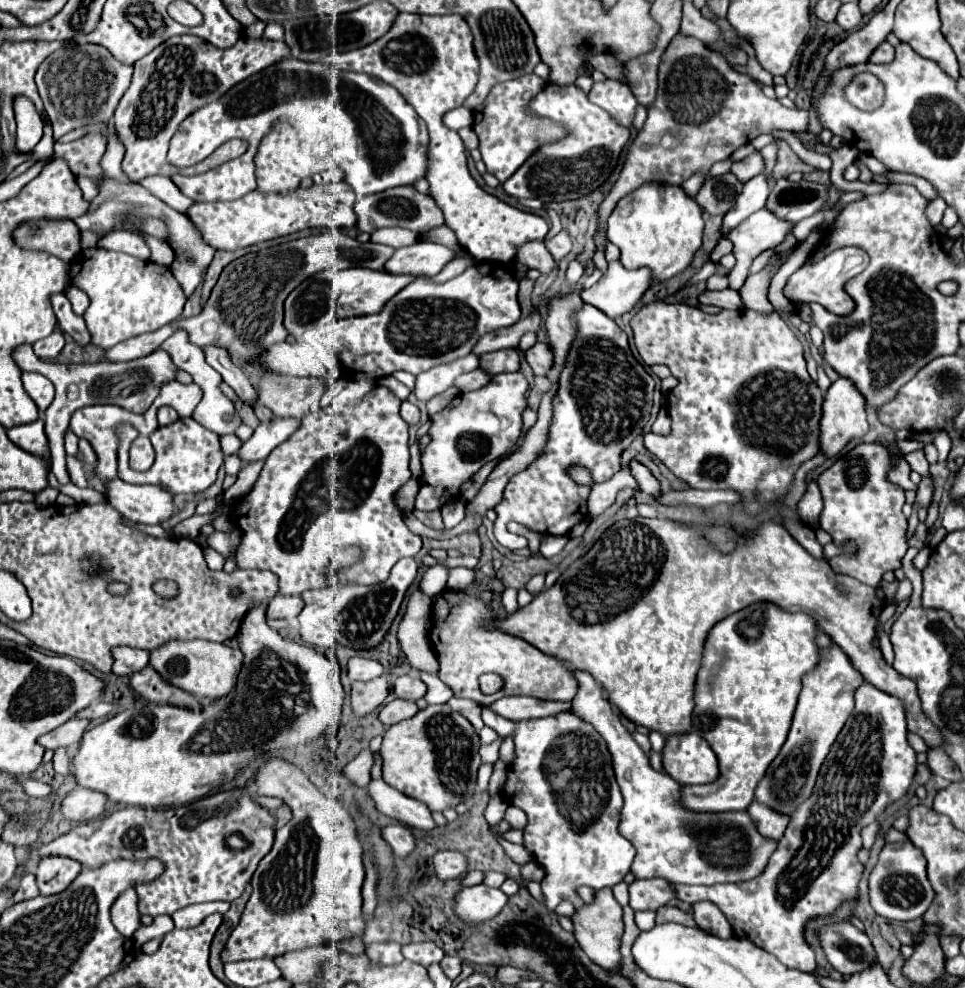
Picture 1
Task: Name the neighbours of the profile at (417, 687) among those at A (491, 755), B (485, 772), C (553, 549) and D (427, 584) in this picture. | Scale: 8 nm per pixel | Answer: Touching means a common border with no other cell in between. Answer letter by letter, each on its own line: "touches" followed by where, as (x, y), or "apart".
A: apart
B: apart
C: apart
D: apart

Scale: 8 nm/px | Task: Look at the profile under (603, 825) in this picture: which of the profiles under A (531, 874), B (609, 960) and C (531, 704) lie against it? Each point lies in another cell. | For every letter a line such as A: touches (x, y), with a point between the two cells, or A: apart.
A: touches (541, 868)
B: touches (603, 887)
C: touches (524, 719)

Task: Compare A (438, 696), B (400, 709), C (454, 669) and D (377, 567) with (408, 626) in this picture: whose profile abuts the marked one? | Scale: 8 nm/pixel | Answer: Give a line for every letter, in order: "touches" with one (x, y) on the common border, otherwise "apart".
A: touches (427, 672)
B: apart
C: touches (434, 652)
D: apart

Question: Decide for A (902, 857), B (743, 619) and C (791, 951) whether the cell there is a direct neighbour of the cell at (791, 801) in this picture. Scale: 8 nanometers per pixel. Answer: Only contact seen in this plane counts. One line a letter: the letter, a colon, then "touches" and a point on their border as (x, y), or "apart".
A: apart
B: touches (790, 724)
C: touches (829, 751)

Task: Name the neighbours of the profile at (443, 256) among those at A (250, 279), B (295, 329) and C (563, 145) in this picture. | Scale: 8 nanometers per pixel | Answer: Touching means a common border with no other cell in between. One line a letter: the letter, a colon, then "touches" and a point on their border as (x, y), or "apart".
A: touches (389, 259)
B: touches (400, 274)
C: apart

